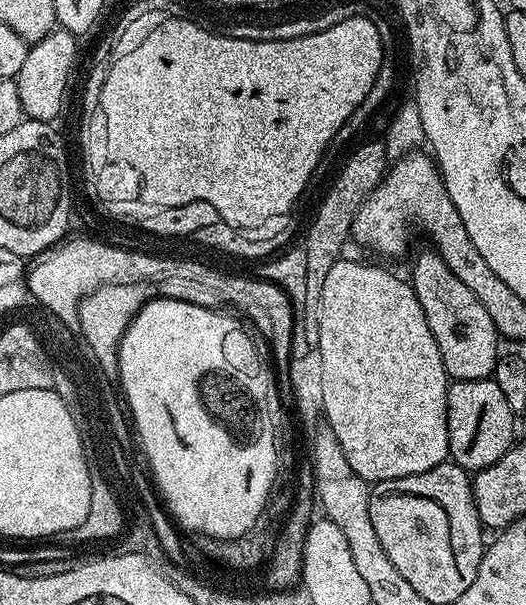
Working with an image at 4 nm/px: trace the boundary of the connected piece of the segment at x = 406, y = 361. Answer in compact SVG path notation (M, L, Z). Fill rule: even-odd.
M343 260L330 268L326 281L322 283L322 296L318 300L318 347L322 360L322 404L326 425L338 436L338 444L342 444L342 452L346 460L350 460L350 468L358 476L362 476L369 484L394 480L402 476L414 476L418 472L430 472L438 464L449 461L448 452L448 388L450 379L442 364L442 352L438 352L438 344L434 340L434 332L430 332L430 324L426 324L426 312L422 312L422 304L418 304L418 296L414 292L411 281L399 278L380 266L367 266L367 261L345 262Z

